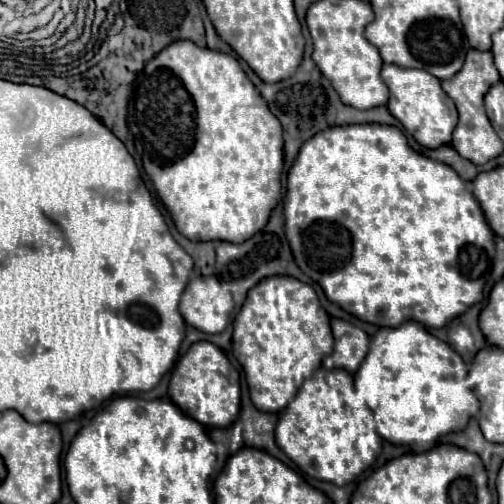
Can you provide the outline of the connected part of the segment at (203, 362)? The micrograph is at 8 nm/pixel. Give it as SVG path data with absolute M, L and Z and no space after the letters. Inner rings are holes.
M209 341L193 343L177 361L169 381L169 395L181 411L205 427L227 427L239 415L239 379L225 353Z

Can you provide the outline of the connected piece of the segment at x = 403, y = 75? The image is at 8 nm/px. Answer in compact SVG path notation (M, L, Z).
M383 65L381 77L389 87L389 111L391 115L415 137L423 147L437 149L451 143L451 133L457 125L457 109L451 97L441 89L441 81L421 69L405 69L399 65Z

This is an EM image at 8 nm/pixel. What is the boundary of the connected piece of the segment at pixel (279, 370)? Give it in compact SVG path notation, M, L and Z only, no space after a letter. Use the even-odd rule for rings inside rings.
M273 275L263 279L247 293L247 299L233 321L233 355L241 363L245 371L245 379L249 385L251 401L261 411L277 413L281 411L293 395L299 391L301 383L313 375L315 369L321 367L325 355L333 351L333 335L329 327L329 315L321 307L315 291L311 285L301 283L295 277L287 275Z

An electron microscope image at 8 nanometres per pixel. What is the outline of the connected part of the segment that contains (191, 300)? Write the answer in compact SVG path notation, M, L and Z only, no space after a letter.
M193 277L181 297L179 311L195 329L221 333L233 311L233 297L217 283L217 277Z

